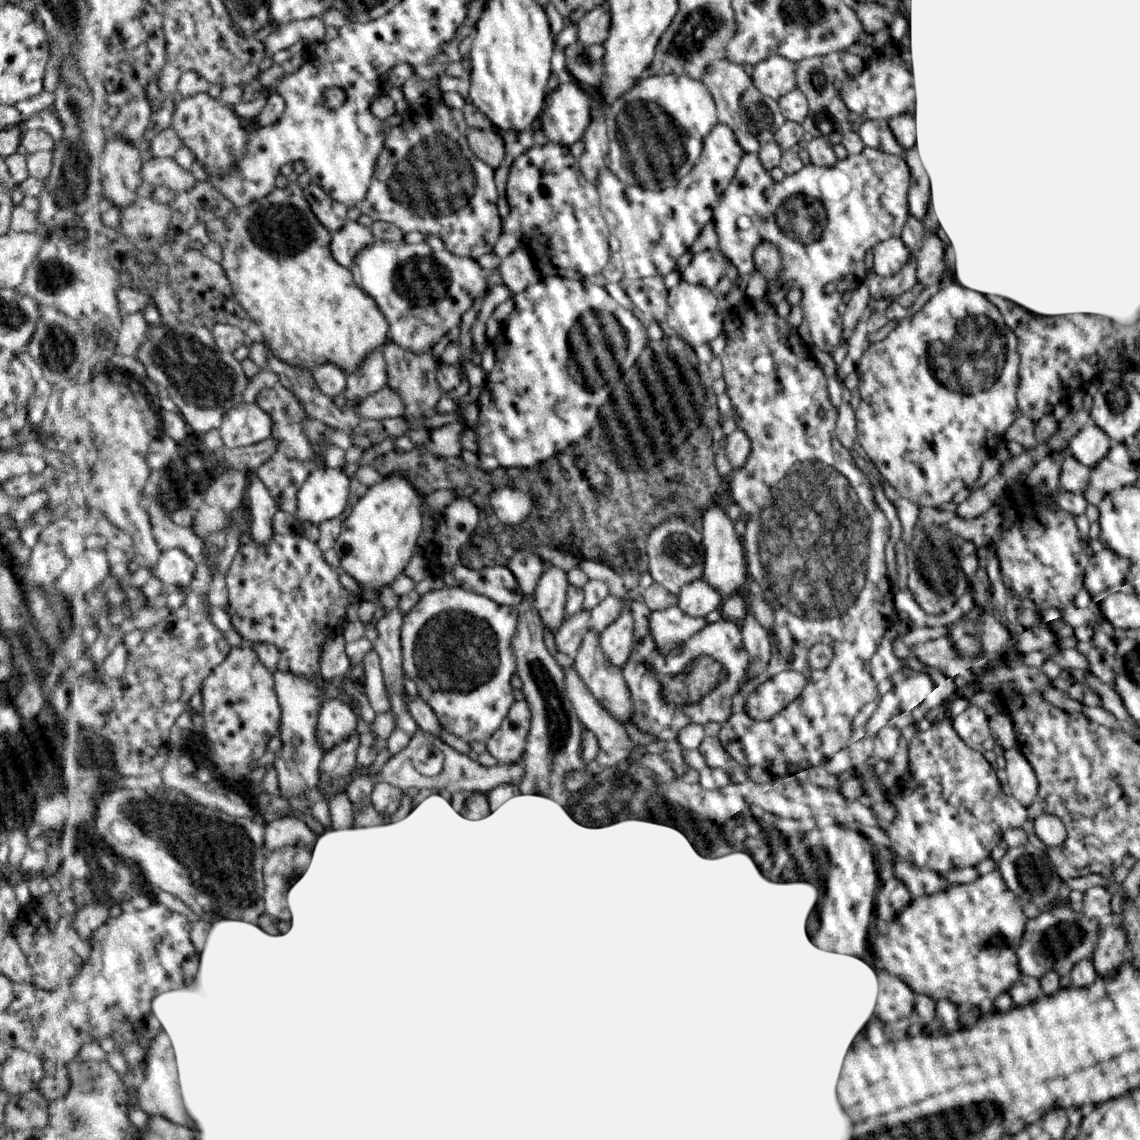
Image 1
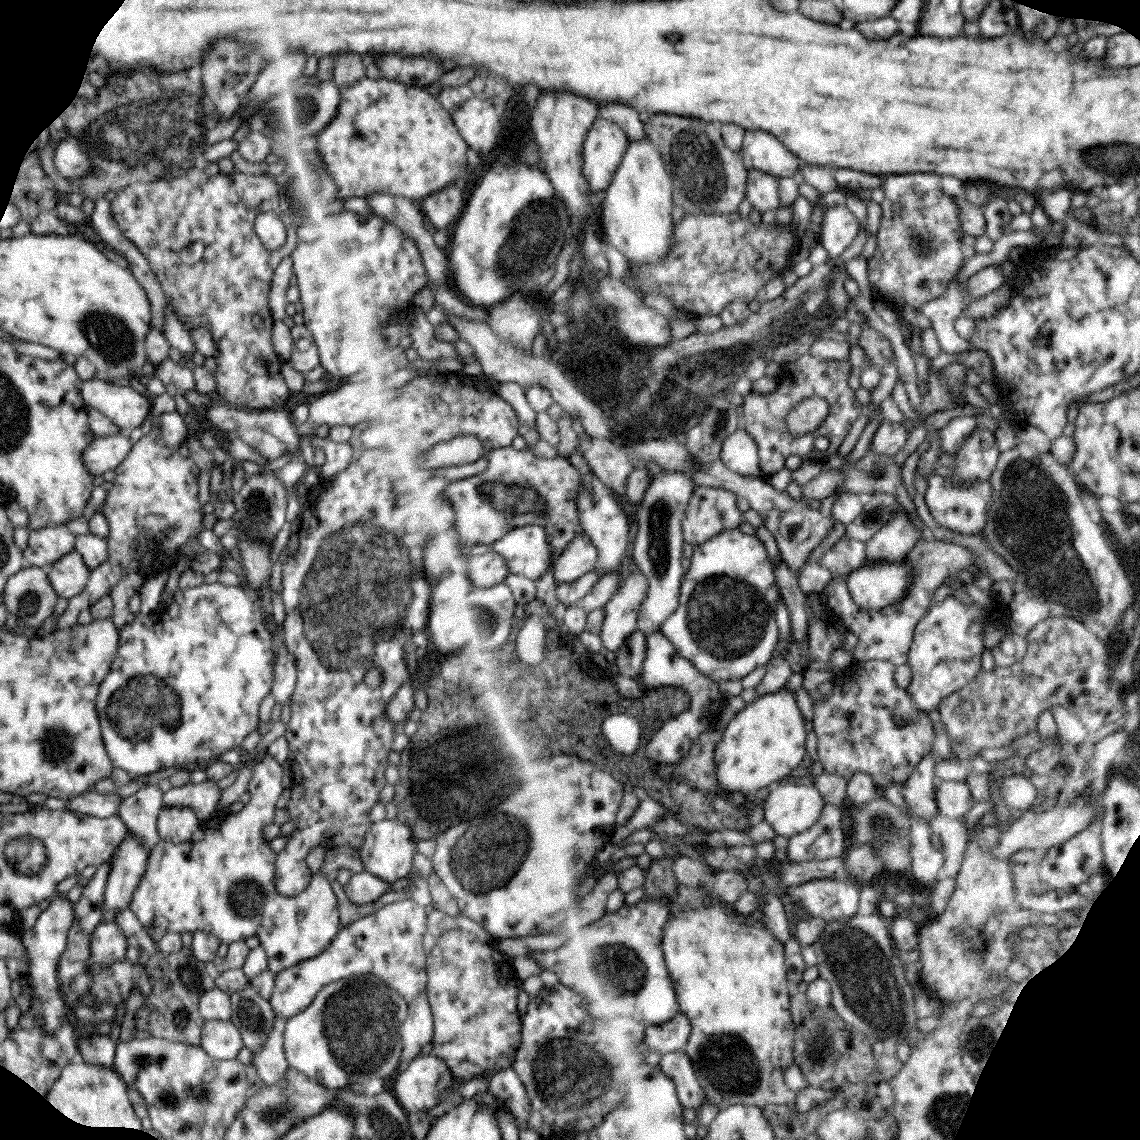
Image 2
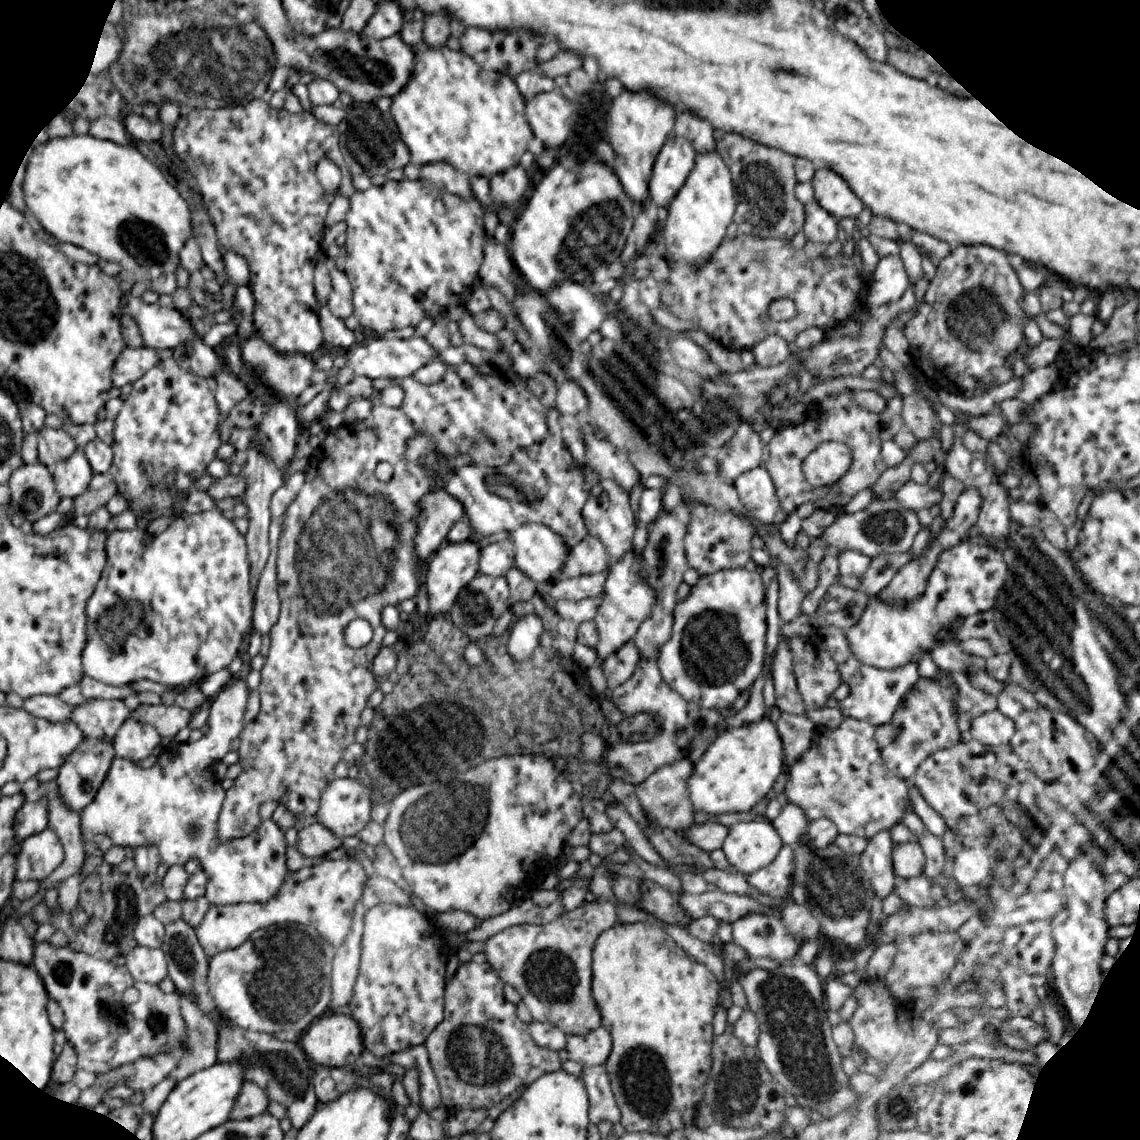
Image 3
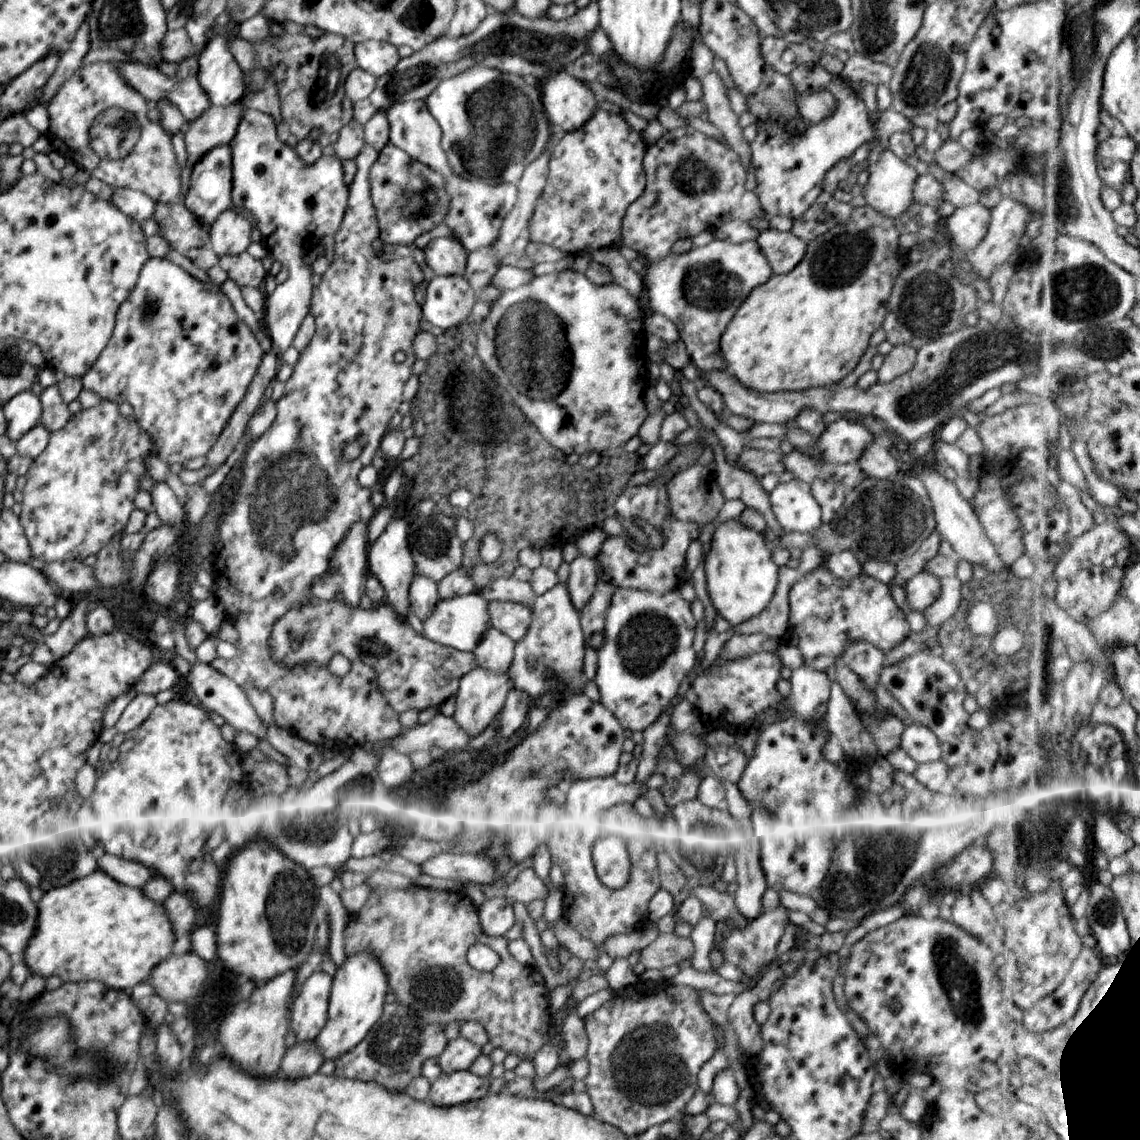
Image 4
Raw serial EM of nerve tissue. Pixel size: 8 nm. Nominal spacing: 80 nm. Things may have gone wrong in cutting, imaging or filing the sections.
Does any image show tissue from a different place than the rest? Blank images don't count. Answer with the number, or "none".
none

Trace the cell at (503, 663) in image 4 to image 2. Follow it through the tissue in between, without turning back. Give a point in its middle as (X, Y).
(576, 558)

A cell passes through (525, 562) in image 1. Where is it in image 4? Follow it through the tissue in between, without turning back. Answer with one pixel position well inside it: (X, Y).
(583, 571)

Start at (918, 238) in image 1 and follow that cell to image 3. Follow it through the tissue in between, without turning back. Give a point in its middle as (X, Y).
(101, 718)

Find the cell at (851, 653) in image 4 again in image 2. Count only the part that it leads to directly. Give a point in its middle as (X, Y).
(946, 648)

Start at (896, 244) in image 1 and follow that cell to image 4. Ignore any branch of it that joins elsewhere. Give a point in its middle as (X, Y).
(232, 234)

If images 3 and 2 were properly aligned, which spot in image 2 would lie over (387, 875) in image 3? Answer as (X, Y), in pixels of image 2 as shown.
(442, 908)

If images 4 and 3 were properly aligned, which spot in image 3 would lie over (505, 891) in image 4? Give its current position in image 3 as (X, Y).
(758, 375)

